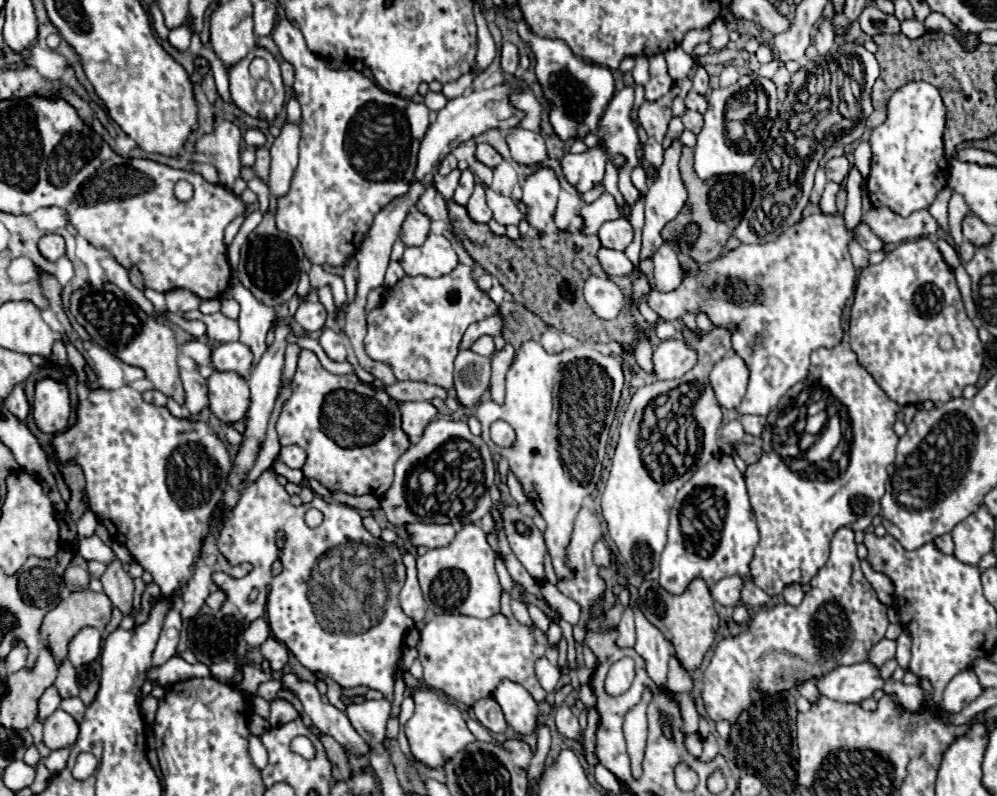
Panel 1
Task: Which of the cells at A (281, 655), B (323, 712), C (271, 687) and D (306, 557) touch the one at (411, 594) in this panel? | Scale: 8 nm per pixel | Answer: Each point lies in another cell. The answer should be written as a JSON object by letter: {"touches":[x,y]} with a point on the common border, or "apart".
{"A":"apart","B":"apart","C":"apart","D":{"touches":[401,588]}}

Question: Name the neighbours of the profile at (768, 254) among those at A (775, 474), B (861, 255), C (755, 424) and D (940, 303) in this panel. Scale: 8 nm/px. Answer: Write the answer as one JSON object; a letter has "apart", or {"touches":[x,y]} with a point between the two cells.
{"A":{"touches":[816,349]},"B":{"touches":[850,254]},"C":{"touches":[753,414]},"D":{"touches":[855,284]}}

